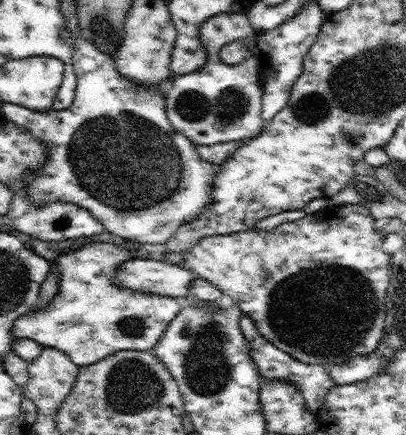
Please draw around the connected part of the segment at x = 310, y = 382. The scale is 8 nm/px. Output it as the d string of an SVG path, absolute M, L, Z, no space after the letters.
M242 314L240 328L244 333L245 339L249 342L250 356L256 363L259 373L263 379L282 379L283 381L297 386L301 392L307 408L313 413L319 411L319 407L325 403L325 395L335 387L335 382L330 378L330 373L325 365L311 365L295 359L292 355L281 351L275 347L268 339L265 339L256 328L254 321L246 314Z

